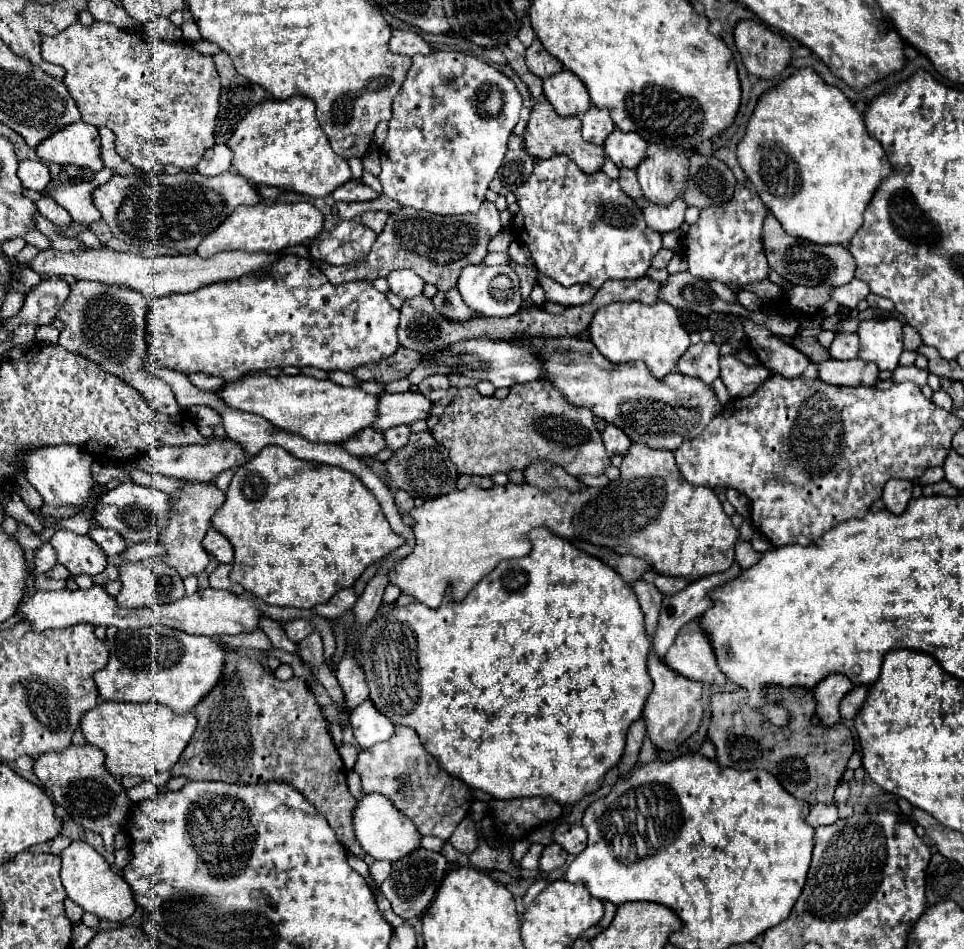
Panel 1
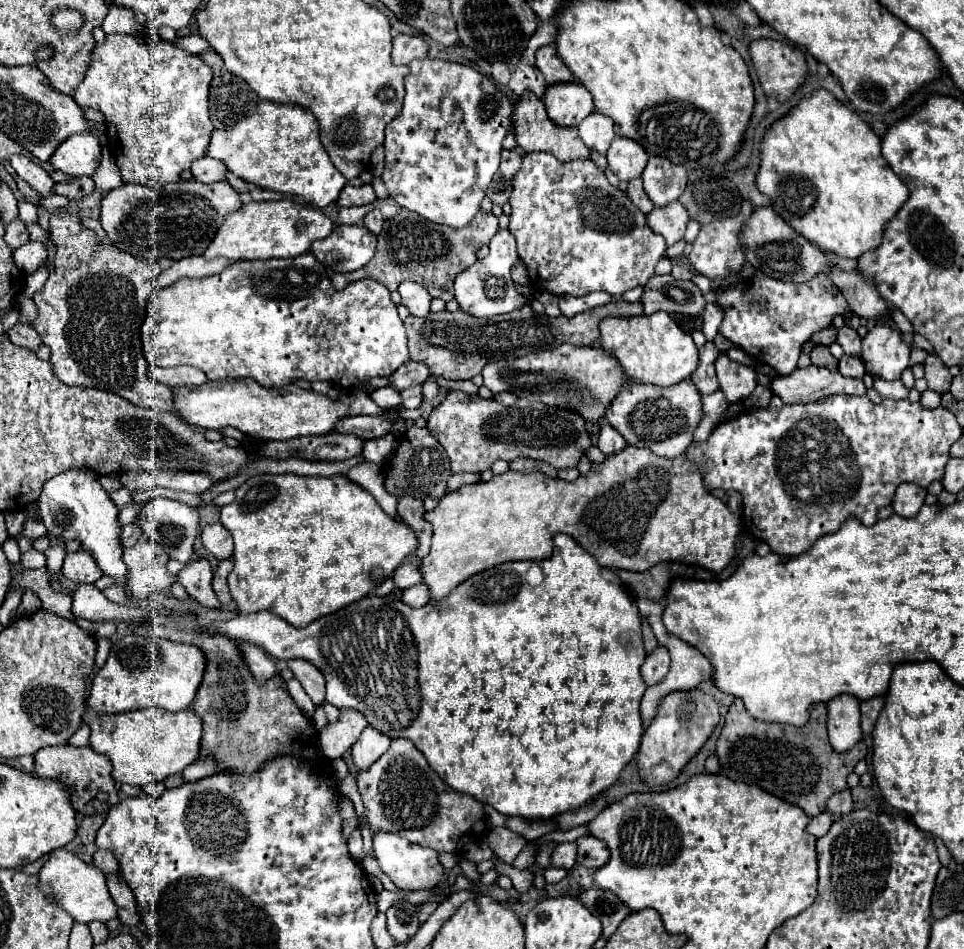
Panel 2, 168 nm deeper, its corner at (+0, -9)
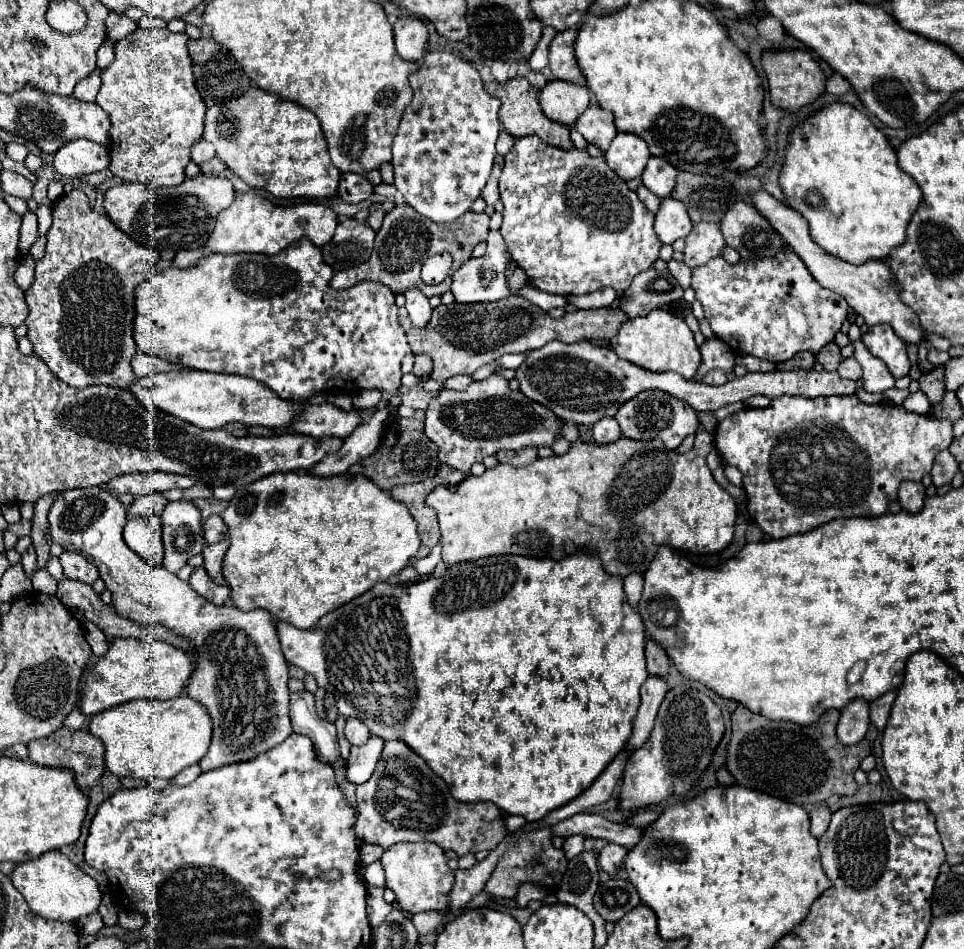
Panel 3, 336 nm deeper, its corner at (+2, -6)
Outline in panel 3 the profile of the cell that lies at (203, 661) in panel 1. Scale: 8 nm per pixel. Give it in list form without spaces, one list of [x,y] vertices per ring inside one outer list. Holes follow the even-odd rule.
[[[133,637],[115,639],[109,643],[107,653],[93,663],[83,685],[79,709],[85,715],[95,715],[133,699],[173,699],[183,693],[183,687],[191,673],[193,661],[179,647],[163,641],[141,641]]]

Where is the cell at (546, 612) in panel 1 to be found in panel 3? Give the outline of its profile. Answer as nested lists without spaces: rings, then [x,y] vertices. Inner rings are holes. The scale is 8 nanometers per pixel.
[[[575,553],[571,557],[565,557],[561,561],[551,561],[551,559],[533,559],[533,557],[521,557],[521,555],[495,555],[495,557],[483,557],[483,559],[477,559],[477,561],[467,561],[467,563],[455,563],[451,565],[441,577],[429,577],[429,579],[423,579],[423,581],[417,581],[417,583],[411,583],[411,585],[391,585],[387,581],[383,583],[377,583],[373,589],[369,589],[367,593],[363,593],[361,597],[349,601],[347,605],[327,613],[325,617],[319,619],[319,623],[311,629],[299,629],[299,627],[293,627],[293,625],[287,625],[283,621],[277,623],[277,631],[279,631],[279,639],[281,639],[281,649],[287,657],[289,663],[293,663],[295,667],[303,669],[305,673],[313,675],[317,685],[335,697],[335,707],[337,711],[343,715],[343,717],[355,717],[359,721],[363,721],[371,735],[375,737],[381,737],[383,741],[403,741],[407,747],[411,747],[411,751],[415,751],[419,757],[425,759],[425,763],[441,777],[445,779],[445,783],[449,785],[449,791],[451,795],[457,799],[457,801],[463,801],[463,803],[479,803],[479,801],[491,801],[495,805],[499,805],[505,813],[511,813],[511,815],[521,815],[525,817],[527,821],[539,821],[543,819],[543,815],[547,815],[549,811],[555,811],[559,807],[563,807],[565,803],[569,803],[571,799],[575,799],[577,795],[581,795],[599,775],[601,771],[611,763],[611,759],[615,759],[615,755],[619,755],[619,751],[623,749],[623,745],[627,743],[629,735],[631,735],[631,721],[633,717],[637,715],[637,707],[641,703],[639,699],[639,689],[641,685],[645,683],[645,679],[649,677],[647,669],[645,669],[645,625],[639,617],[637,611],[631,611],[629,603],[627,603],[627,597],[625,597],[625,591],[623,591],[623,579],[621,577],[613,577],[613,575],[607,575],[601,567],[601,561],[595,557],[595,555],[589,555],[589,553]]]

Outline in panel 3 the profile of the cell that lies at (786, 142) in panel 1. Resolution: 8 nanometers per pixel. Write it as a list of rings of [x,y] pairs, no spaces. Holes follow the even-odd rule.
[[[847,103],[825,105],[791,131],[779,183],[787,197],[787,205],[809,221],[811,239],[815,239],[815,243],[831,255],[857,265],[871,259],[887,259],[891,249],[903,245],[907,223],[923,201],[923,193],[915,179],[897,167],[897,153],[885,135],[869,121],[867,115]]]

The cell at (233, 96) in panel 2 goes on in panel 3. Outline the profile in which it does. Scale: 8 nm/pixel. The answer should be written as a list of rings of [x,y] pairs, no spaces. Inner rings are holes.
[[[201,37],[195,41],[189,39],[187,49],[189,49],[189,57],[193,59],[195,85],[207,107],[211,107],[211,103],[227,103],[233,97],[239,97],[241,93],[245,93],[249,89],[249,83],[251,83],[249,77],[243,73],[243,69],[235,61],[235,57],[225,47],[219,47],[219,43],[215,43],[215,39],[211,39],[211,37]],[[231,71],[235,73],[235,91],[237,93],[233,93],[233,89],[231,89]]]

